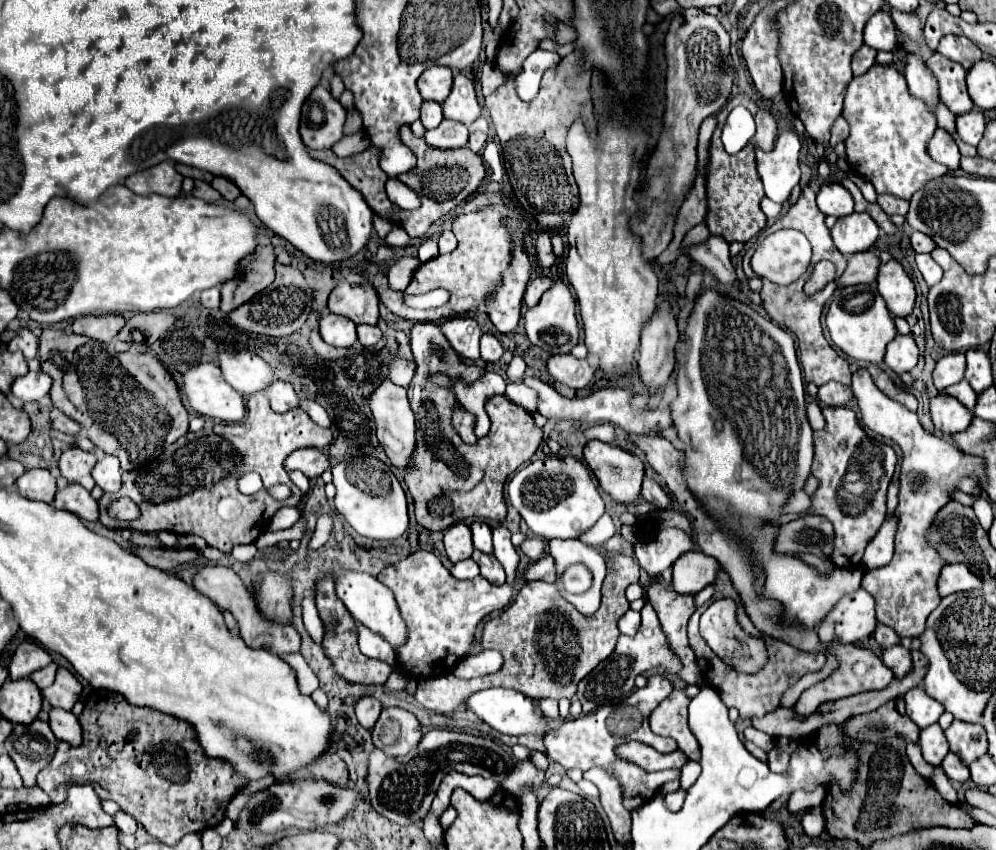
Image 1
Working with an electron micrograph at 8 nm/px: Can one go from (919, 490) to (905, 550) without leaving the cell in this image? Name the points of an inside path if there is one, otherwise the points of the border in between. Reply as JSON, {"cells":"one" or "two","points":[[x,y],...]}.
{"cells":"one","points":[[918,522]]}

